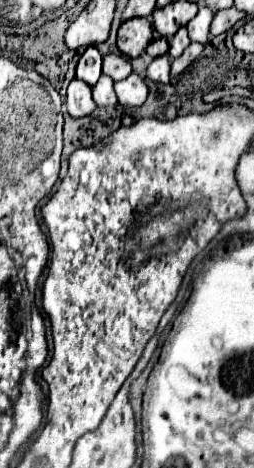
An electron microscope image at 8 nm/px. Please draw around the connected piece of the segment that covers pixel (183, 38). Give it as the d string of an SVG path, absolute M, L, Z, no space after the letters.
M181 27L181 29L177 31L177 35L173 35L173 39L169 39L169 45L171 45L169 55L171 55L171 57L179 57L179 55L187 49L189 43L191 43L191 41L189 41L189 35L187 35L187 27Z

